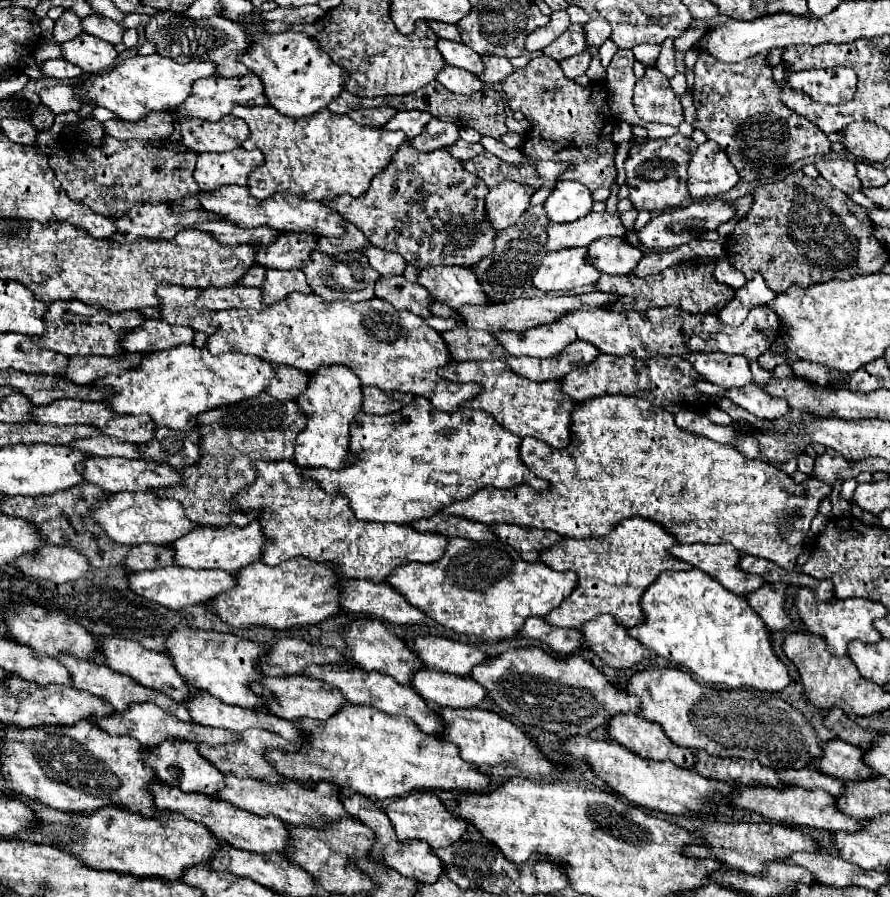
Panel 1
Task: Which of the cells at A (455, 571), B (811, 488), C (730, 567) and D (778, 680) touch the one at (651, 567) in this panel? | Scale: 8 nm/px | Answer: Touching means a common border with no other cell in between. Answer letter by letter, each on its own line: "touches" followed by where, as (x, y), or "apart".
A: touches (561, 570)
B: touches (629, 518)
C: touches (680, 558)
D: touches (646, 589)

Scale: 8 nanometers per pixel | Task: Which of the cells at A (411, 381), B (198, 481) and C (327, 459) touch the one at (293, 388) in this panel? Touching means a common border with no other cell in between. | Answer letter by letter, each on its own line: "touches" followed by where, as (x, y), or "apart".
A: touches (293, 366)
B: touches (279, 398)
C: touches (306, 387)

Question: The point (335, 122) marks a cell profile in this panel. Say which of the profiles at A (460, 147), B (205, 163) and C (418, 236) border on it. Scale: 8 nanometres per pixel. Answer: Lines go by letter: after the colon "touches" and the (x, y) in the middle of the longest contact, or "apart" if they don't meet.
A: apart
B: touches (259, 166)
C: touches (371, 180)

